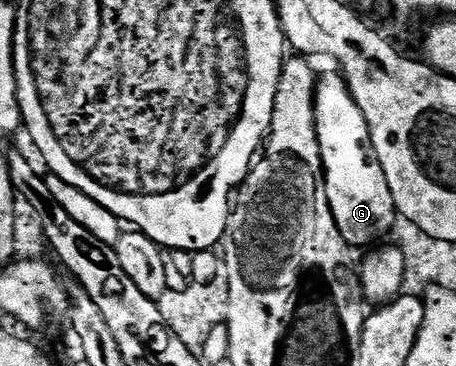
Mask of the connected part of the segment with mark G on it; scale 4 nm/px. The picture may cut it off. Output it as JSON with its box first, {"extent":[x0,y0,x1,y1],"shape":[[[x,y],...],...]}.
{"extent":[315,73,395,247],"shape":[[[334,73],[324,78],[322,75],[315,88],[315,131],[323,161],[323,187],[327,189],[327,203],[348,247],[370,247],[386,239],[395,227],[395,201],[371,146],[365,116],[361,116],[361,108],[357,108],[342,73]]]}

